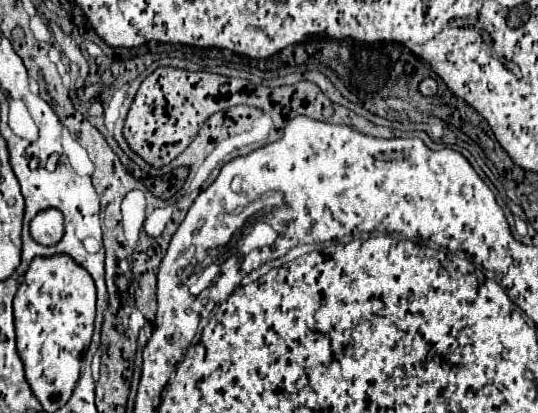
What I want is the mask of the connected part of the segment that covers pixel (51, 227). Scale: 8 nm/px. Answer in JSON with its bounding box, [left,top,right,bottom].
[30,208,64,244]

